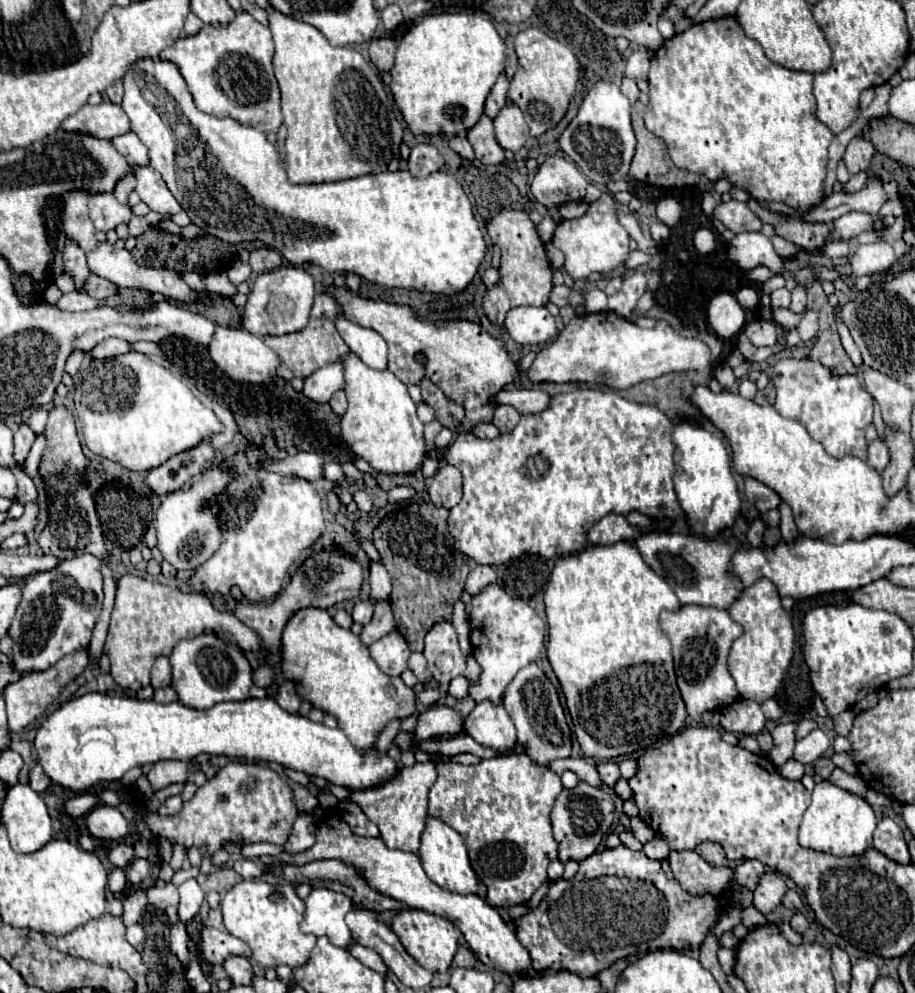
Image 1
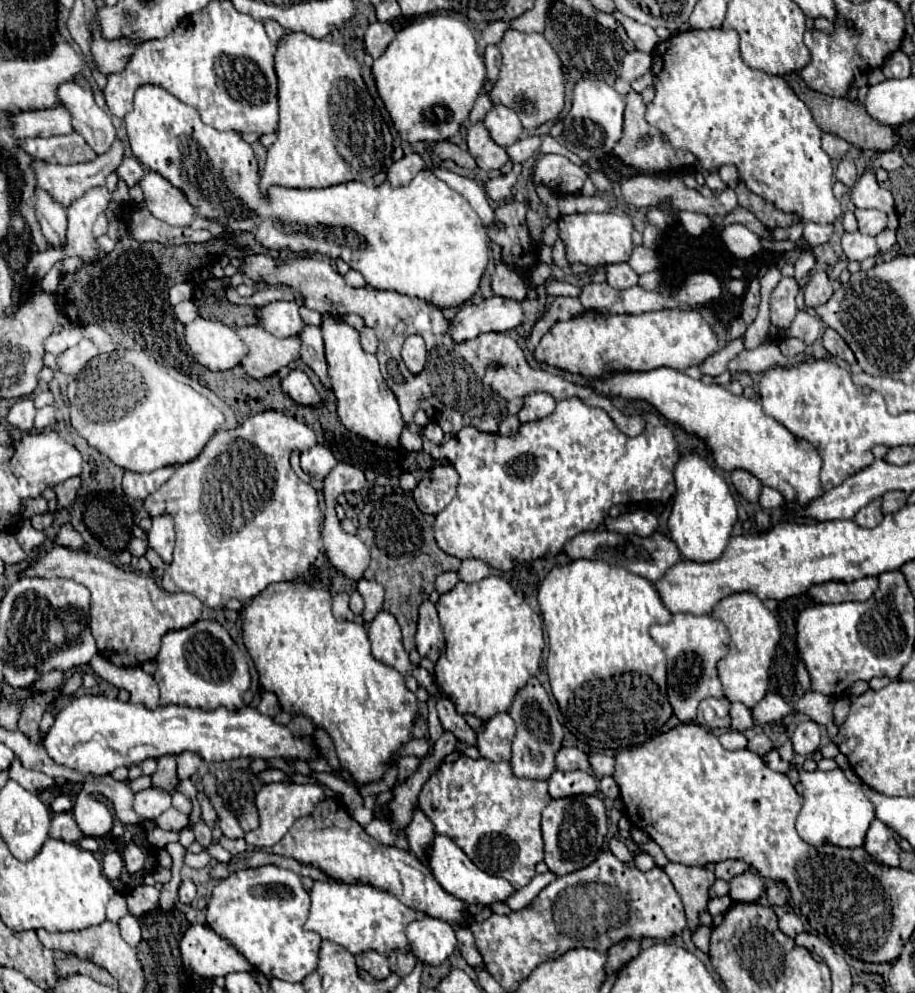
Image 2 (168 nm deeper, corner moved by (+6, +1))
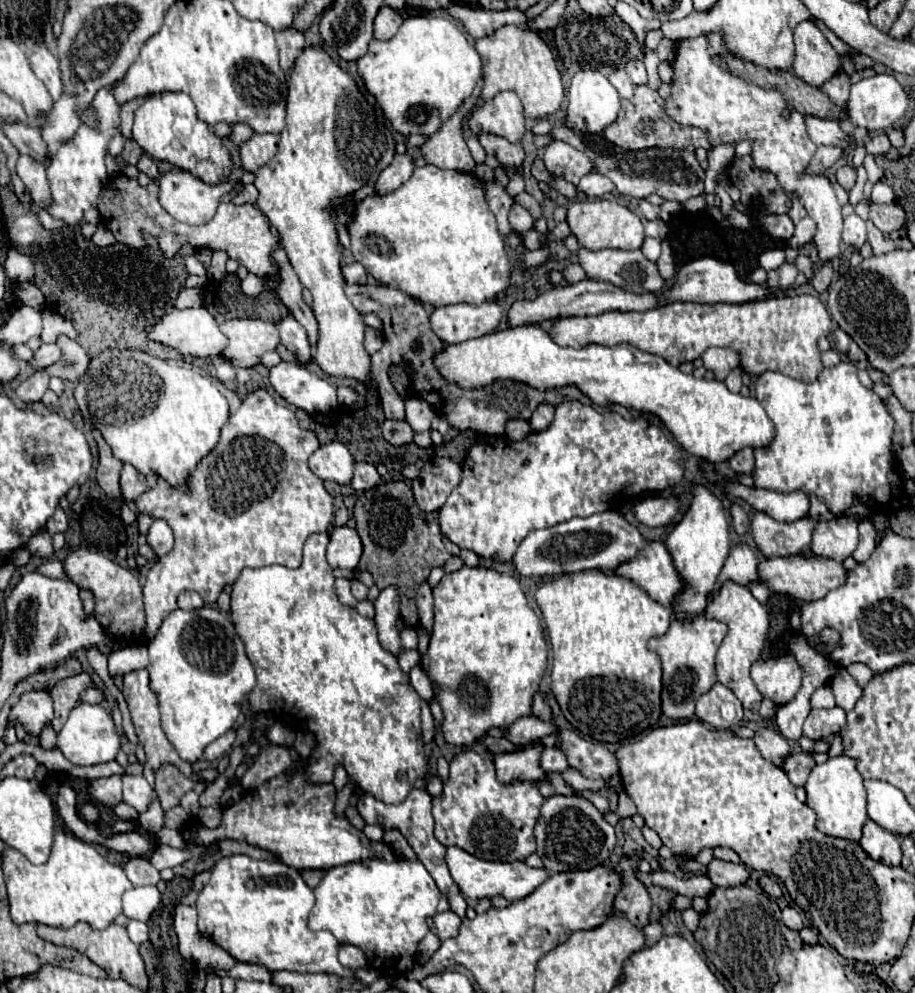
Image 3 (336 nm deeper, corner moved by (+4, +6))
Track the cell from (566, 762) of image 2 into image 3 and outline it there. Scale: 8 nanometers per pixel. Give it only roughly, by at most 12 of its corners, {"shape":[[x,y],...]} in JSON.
{"shape":[[544,749],[540,767],[544,771],[562,773],[566,755],[558,749]]}

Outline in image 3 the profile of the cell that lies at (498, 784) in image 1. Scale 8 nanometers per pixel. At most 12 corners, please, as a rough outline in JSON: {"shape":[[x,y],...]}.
{"shape":[[474,751],[452,759],[434,835],[484,861],[536,851],[536,783],[502,785]]}

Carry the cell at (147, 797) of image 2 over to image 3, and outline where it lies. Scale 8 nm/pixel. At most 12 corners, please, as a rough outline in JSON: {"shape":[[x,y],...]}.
{"shape":[[142,775],[122,777],[122,801],[146,811],[152,789]]}

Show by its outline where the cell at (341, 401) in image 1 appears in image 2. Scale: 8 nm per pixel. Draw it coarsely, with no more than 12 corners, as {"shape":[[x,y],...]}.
{"shape":[[304,326],[300,358],[332,390],[320,328]]}

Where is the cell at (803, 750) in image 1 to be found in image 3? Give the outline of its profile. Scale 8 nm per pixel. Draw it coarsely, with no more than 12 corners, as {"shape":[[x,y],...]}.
{"shape":[[812,709],[804,735],[826,739],[846,725],[846,711]]}

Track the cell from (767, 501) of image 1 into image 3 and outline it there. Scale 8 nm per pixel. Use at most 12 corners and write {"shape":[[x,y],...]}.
{"shape":[[740,449],[728,459],[732,471],[752,473],[754,451]]}

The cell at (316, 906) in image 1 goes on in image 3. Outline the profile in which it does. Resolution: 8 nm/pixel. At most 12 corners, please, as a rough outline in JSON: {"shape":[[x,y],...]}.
{"shape":[[420,861],[332,867],[312,931],[406,975],[440,891]]}

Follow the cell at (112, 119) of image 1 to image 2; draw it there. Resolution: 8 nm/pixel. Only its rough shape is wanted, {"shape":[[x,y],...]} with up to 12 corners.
{"shape":[[62,106],[12,116],[14,138],[72,132]]}

